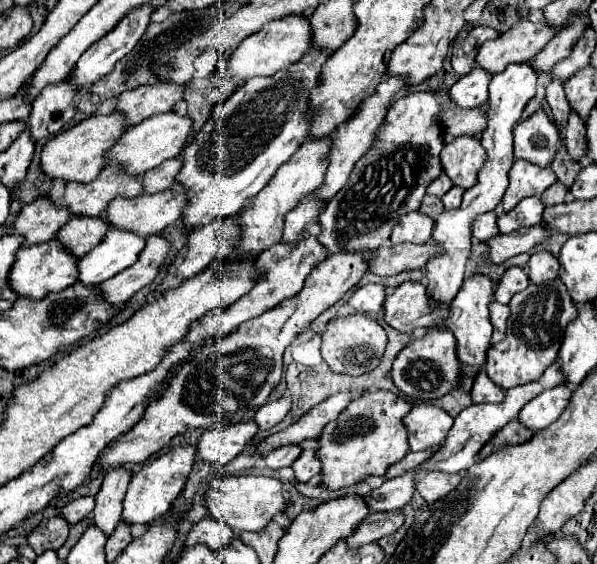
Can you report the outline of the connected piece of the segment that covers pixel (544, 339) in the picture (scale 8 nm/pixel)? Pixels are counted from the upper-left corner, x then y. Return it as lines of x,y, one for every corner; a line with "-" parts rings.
559,279
543,287
529,285
525,291
517,293
511,299
509,307
511,307
511,319
507,321
507,339
503,339
503,343
489,347
485,363
487,373
479,371
473,381
471,389
473,403
501,403
505,399
503,389
513,389
523,383
539,379
539,375
543,375
543,371
555,363
559,343
563,341
563,331
577,317
577,309
571,303
571,297
567,295

